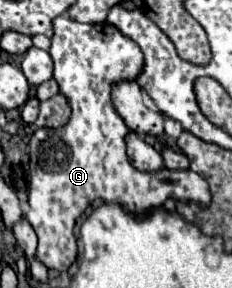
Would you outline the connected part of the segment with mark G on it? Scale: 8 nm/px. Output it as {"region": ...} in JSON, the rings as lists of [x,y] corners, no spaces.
{"region":[[[58,16],[54,20],[50,56],[54,60],[54,78],[60,86],[60,92],[70,102],[72,120],[58,130],[38,128],[28,144],[30,146],[30,190],[28,190],[30,212],[26,214],[26,218],[38,236],[36,256],[46,264],[46,268],[56,268],[58,272],[62,272],[68,270],[70,264],[76,260],[78,248],[74,240],[74,222],[84,214],[84,210],[96,198],[102,198],[104,202],[118,202],[132,214],[144,214],[150,208],[158,208],[168,198],[210,204],[210,190],[200,174],[192,170],[168,170],[168,168],[162,168],[158,172],[140,172],[130,164],[126,156],[124,136],[130,130],[124,124],[124,120],[116,114],[110,102],[110,84],[116,80],[134,80],[140,74],[144,66],[144,56],[134,40],[126,38],[124,34],[120,34],[118,28],[110,24],[80,24],[70,20],[68,16]]]}

